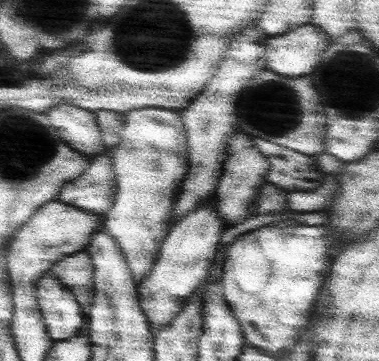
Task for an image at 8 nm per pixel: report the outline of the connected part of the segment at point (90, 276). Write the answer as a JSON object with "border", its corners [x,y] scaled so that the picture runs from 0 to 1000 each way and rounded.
{"border":[[[230,693],[193,704],[193,709],[172,712],[172,720],[161,720],[148,740],[135,748],[135,762],[156,770],[174,789],[201,806],[201,823],[216,837],[222,864],[235,870],[245,842],[253,839],[253,731],[248,715],[232,701]]]}

